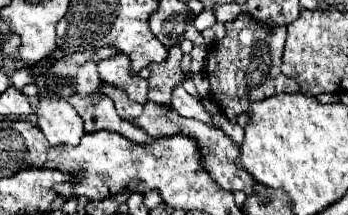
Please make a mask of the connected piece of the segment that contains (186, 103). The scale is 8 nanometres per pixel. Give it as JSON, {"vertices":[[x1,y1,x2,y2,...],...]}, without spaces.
{"vertices":[[177,86,177,88,173,90,171,100,169,100,169,104,165,104,165,108,173,110,173,112,177,112,177,114,181,114,181,116,195,118,195,120,201,120,201,122,205,122,205,124,211,124,211,116,209,116,207,110,203,108,201,100,189,96,183,86]]}

